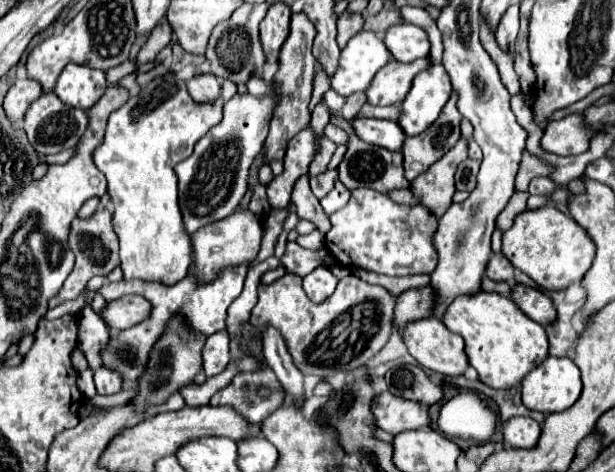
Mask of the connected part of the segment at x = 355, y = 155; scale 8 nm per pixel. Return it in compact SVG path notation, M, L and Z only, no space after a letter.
M332 116L332 122L342 126L348 134L350 134L350 142L348 142L348 150L344 154L344 160L340 162L338 166L338 172L340 172L340 182L354 190L354 188L360 188L360 186L366 186L366 188L374 188L382 194L388 194L392 190L398 190L398 188L408 188L410 182L404 178L404 166L402 166L402 152L392 152L392 150L384 150L380 146L372 146L372 144L366 144L362 142L360 138L356 138L356 134L352 132L352 126L348 120L344 118L338 118L338 116Z

